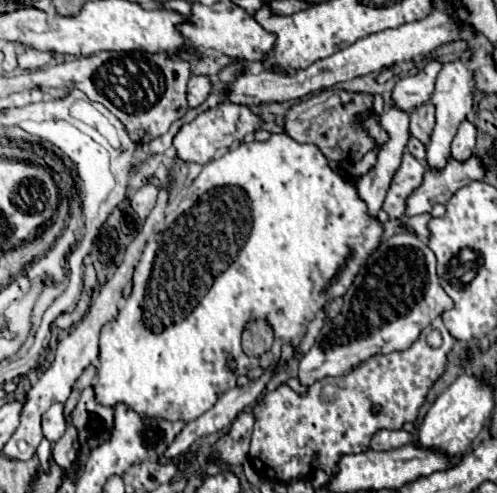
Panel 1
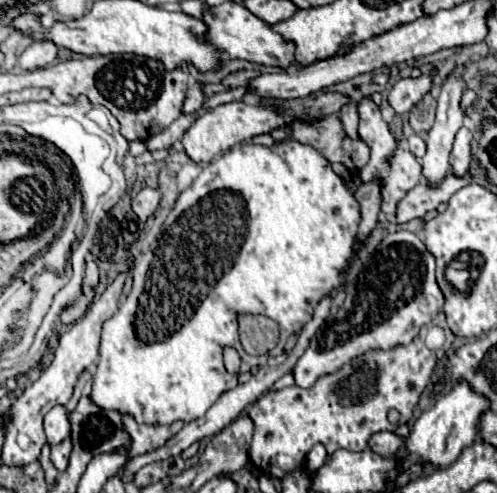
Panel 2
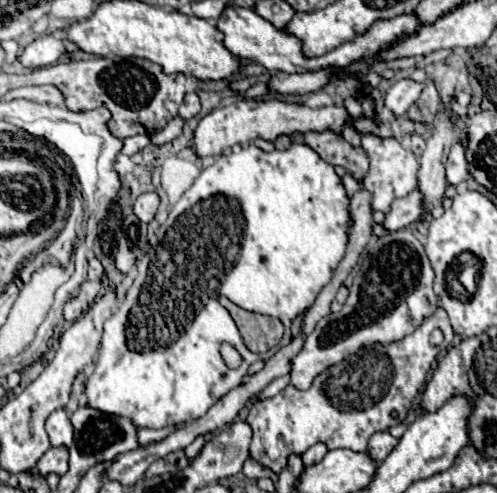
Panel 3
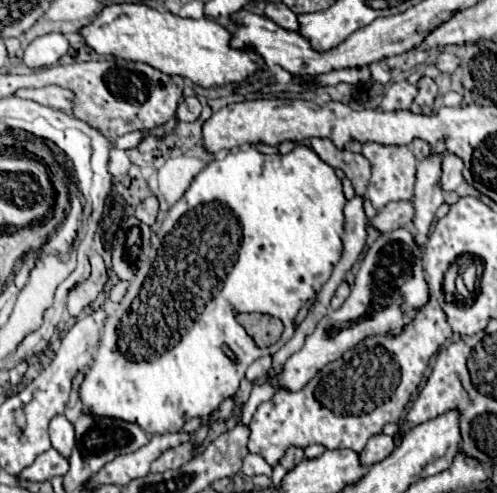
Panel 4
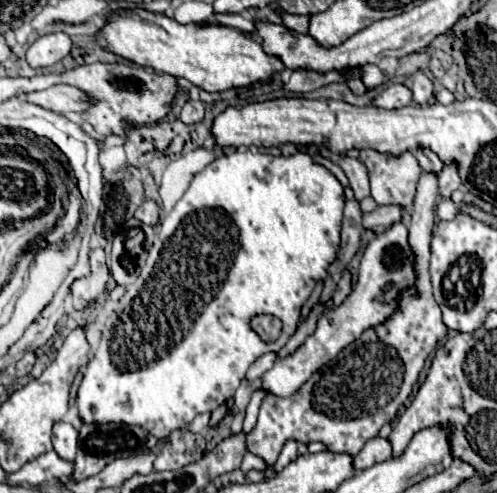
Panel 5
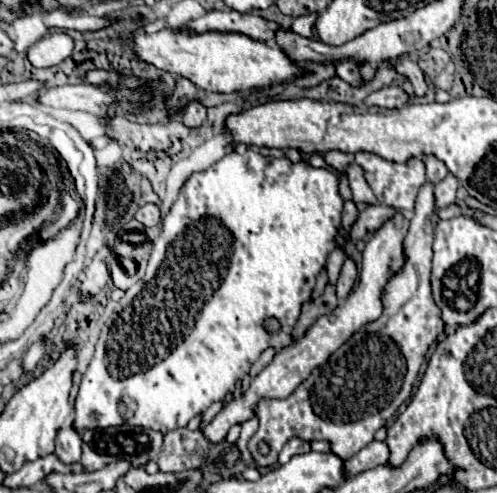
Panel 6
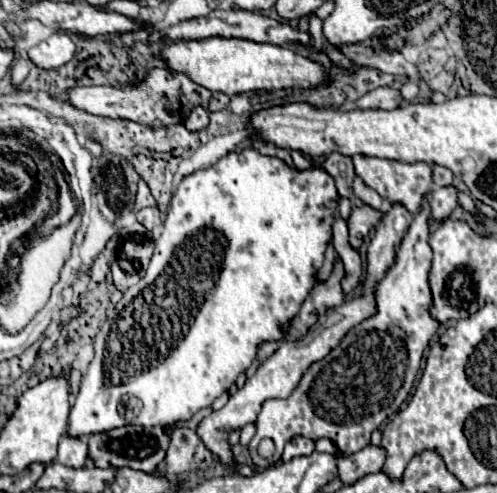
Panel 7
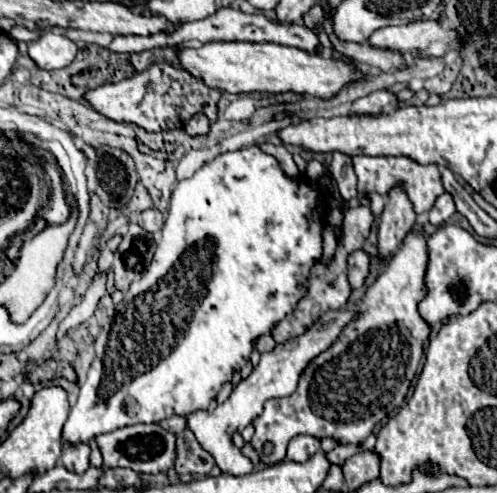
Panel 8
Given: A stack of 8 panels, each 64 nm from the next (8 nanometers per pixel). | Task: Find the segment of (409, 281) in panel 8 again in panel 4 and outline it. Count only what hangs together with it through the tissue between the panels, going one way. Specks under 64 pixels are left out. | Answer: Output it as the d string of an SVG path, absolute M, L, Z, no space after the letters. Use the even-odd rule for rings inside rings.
M432 154L418 162L416 172L416 194L414 194L414 240L424 250L428 242L428 232L438 206L444 202L444 192L440 188L440 160L442 156ZM430 296L428 302L416 312L416 318L408 322L400 334L376 334L362 340L358 346L344 352L344 358L326 364L300 392L278 390L268 402L262 402L250 422L250 440L248 450L252 454L260 454L270 466L276 466L284 456L288 446L306 448L308 444L324 444L328 450L350 448L360 452L366 442L382 432L382 426L388 422L398 422L410 396L416 392L426 364L434 352L438 352L440 344L452 336L452 330L446 322L442 308L436 298Z

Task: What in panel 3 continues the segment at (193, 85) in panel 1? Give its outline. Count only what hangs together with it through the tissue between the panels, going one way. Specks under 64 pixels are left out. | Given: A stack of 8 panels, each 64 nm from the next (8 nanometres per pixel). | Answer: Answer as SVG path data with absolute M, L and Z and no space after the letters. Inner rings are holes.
M196 92L186 94L186 98L184 98L178 114L180 114L184 120L190 120L190 118L194 118L198 112L200 112L200 100L198 100Z

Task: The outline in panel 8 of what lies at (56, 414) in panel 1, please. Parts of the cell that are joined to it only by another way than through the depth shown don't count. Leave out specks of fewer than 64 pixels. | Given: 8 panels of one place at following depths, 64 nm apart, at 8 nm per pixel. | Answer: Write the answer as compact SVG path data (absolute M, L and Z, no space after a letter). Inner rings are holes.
M64 444L62 460L70 472L84 474L90 468L90 446L88 444L78 444L78 446Z

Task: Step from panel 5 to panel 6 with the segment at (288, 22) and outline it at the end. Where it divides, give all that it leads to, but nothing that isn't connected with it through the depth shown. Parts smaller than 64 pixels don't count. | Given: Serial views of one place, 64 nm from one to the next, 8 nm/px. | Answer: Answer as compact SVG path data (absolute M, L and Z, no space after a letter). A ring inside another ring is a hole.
M312 12L312 14L306 14L306 16L298 16L292 24L292 30L304 38L312 38L312 24L316 22L318 14Z

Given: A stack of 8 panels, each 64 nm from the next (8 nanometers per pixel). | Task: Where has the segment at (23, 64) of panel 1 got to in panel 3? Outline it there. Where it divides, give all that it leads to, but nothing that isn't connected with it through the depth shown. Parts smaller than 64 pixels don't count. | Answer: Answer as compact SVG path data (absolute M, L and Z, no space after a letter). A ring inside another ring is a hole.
M48 34L48 36L42 36L42 38L34 40L32 44L28 44L20 56L20 62L26 68L42 68L42 66L56 64L64 52L66 52L64 40L54 34Z

